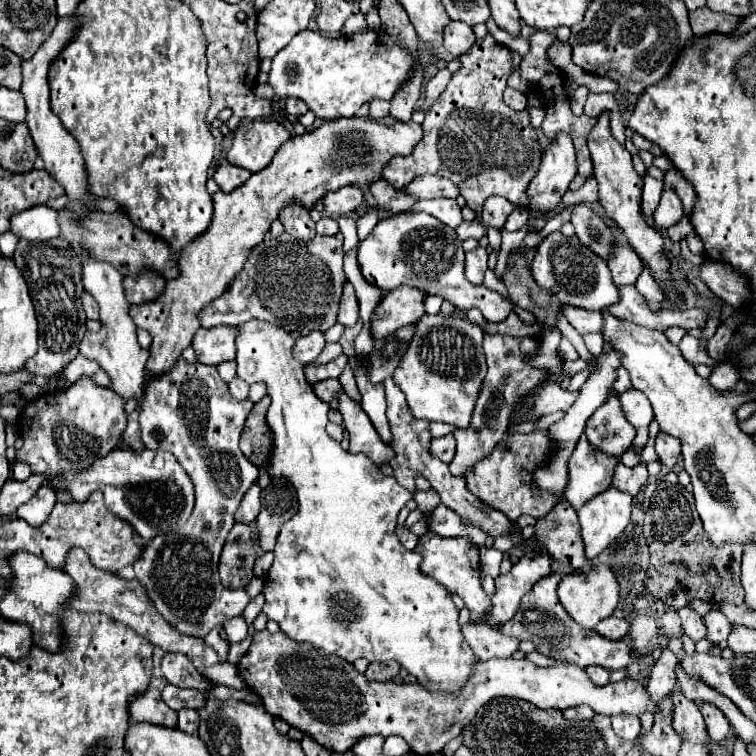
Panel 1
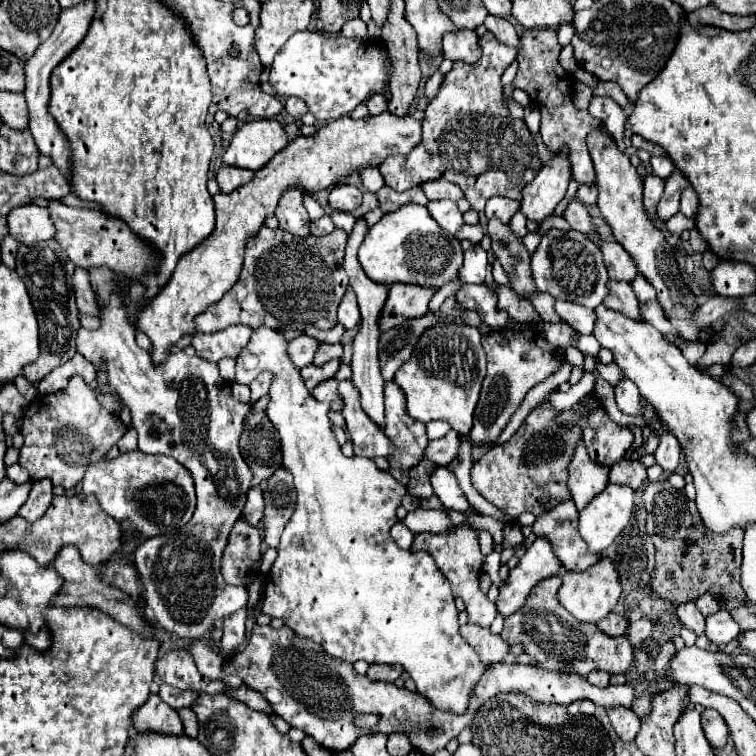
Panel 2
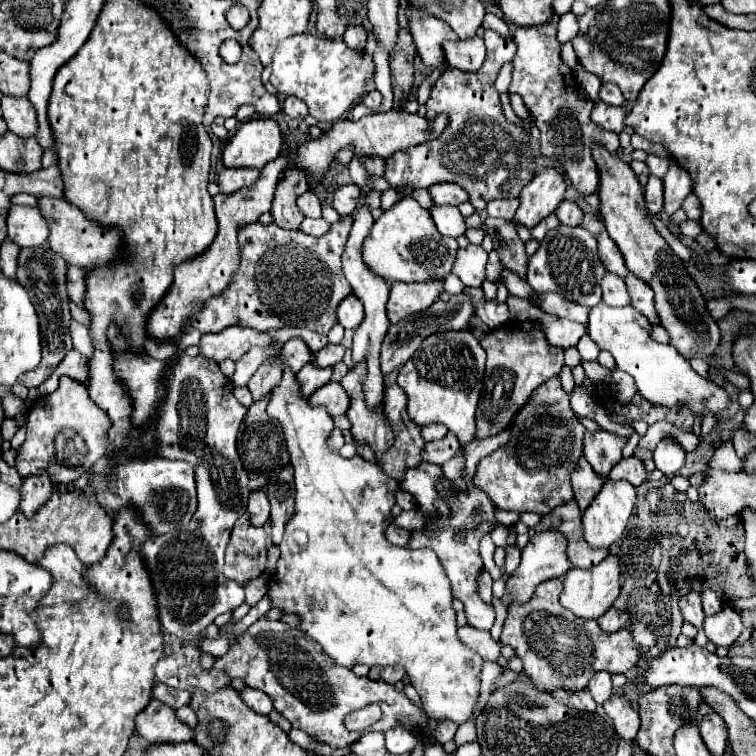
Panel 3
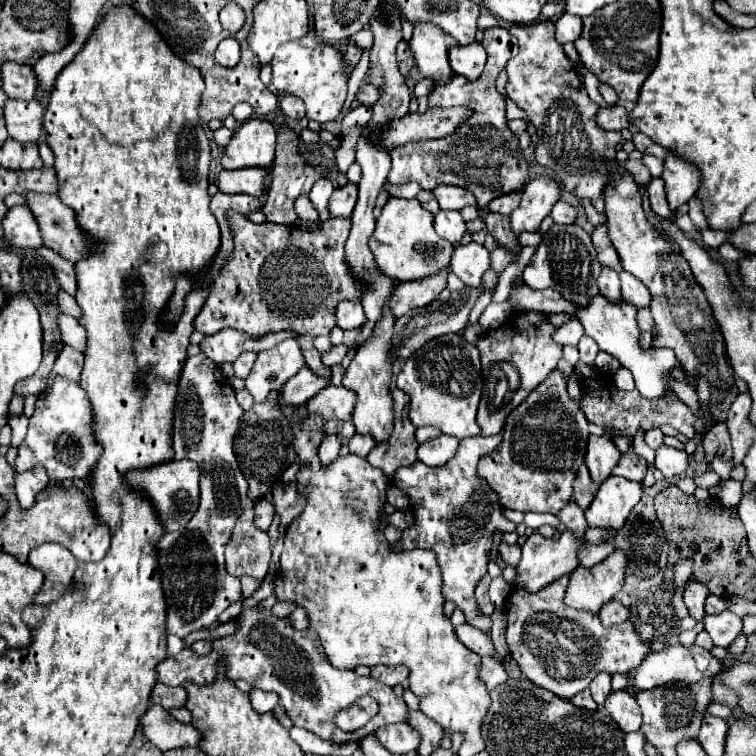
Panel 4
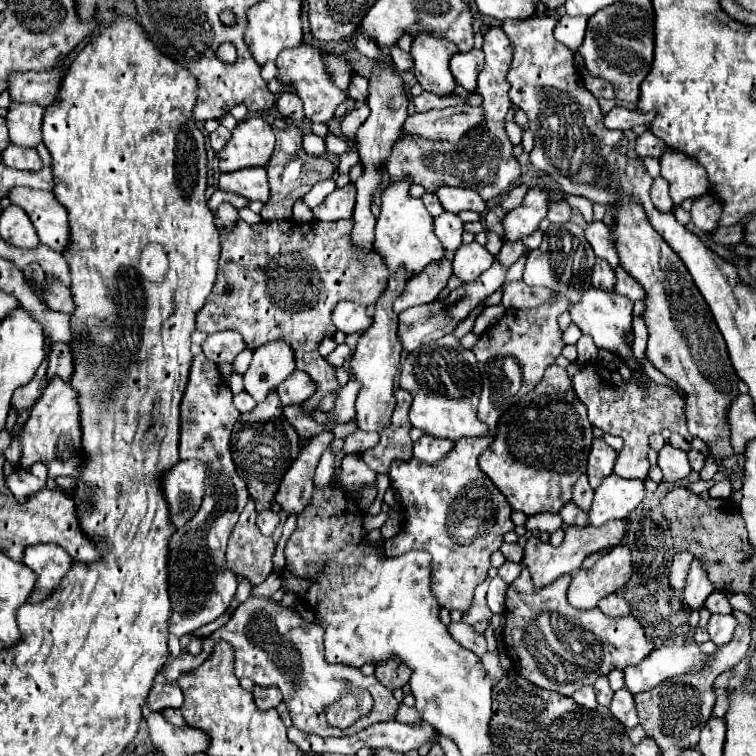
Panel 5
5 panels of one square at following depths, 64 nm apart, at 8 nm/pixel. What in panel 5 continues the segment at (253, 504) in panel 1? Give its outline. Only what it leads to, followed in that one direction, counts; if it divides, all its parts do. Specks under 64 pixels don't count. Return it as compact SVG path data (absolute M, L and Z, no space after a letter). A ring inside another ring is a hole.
M262 510L262 512L258 514L258 520L256 520L258 528L260 528L266 536L270 536L270 534L274 532L274 528L278 526L278 522L280 522L280 518L278 518L278 514L274 514L272 510Z

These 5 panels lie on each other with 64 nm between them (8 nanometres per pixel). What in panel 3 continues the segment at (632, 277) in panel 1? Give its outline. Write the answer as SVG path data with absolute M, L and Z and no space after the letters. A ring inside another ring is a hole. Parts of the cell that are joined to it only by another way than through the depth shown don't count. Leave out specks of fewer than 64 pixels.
M602 232L598 236L598 252L600 252L600 260L608 272L618 274L620 278L626 278L630 274L630 270L624 266L624 256L620 254L616 242L606 232Z

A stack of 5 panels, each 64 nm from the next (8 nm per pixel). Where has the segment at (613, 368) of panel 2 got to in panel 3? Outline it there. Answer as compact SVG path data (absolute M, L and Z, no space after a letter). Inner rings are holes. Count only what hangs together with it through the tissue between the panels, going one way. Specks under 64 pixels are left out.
M597 360L595 361L581 361L580 363L585 371L585 374L595 383L606 383L611 381L612 371L601 366Z

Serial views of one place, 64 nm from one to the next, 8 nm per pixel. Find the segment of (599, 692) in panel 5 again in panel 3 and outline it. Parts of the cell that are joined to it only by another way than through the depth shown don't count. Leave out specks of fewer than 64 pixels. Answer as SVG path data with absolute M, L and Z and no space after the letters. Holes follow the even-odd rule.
M596 672L592 676L592 680L588 682L588 690L592 694L592 698L598 702L598 704L604 704L610 694L612 694L612 682L610 682L610 674L608 672Z

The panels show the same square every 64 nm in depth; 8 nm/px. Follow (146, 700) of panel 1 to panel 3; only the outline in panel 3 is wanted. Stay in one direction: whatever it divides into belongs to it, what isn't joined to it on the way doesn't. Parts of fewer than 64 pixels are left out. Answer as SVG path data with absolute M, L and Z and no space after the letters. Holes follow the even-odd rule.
M152 698L150 706L146 706L136 716L136 732L140 736L144 736L148 742L186 742L186 740L192 740L192 730L176 718L176 714L170 706L156 702L156 698Z

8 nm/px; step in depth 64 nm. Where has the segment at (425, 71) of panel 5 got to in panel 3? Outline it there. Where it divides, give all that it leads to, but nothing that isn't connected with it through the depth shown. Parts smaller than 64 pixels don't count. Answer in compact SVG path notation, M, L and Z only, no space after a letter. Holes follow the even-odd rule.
M408 6L408 22L422 62L428 68L438 68L446 60L442 42L454 40L456 34L450 30L446 22L440 22L438 18L432 18L432 14L416 10L414 6Z

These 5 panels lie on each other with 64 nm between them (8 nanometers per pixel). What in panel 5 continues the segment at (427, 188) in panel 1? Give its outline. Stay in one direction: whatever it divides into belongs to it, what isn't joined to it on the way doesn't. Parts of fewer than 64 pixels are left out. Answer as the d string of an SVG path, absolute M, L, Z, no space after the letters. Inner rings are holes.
M440 186L436 190L436 196L444 210L448 212L462 212L462 210L474 210L474 212L484 212L486 204L482 198L476 194L476 190L466 190L466 188L450 188L450 186Z

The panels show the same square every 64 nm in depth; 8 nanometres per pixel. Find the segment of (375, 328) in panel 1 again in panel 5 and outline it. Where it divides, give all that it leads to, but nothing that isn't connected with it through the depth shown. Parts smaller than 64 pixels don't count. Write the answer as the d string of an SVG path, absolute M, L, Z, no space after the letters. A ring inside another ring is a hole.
M444 258L428 266L422 274L408 278L404 290L404 310L436 300L450 276L452 276L452 262Z

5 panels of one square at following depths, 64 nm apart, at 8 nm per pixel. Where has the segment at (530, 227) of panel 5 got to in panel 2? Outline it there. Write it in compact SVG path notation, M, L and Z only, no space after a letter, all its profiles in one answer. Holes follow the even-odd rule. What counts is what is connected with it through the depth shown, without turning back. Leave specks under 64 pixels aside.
M568 150L556 152L536 174L536 178L522 190L522 212L528 220L540 222L548 218L558 202L566 196L566 188L572 180L572 166L568 162Z

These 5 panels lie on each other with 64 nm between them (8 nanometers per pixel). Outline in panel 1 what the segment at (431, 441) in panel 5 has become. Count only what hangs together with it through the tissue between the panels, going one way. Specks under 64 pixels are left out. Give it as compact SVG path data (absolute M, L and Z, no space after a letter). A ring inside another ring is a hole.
M452 434L442 436L442 438L432 438L432 446L430 446L432 454L438 456L442 462L450 462L454 458L456 452L456 440Z

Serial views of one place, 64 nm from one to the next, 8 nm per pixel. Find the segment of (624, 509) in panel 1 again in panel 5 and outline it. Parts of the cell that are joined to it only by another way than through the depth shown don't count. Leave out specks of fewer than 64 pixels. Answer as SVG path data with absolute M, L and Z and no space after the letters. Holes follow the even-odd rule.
M610 474L594 492L594 502L588 512L592 526L602 526L608 520L624 520L644 498L642 480L626 480Z

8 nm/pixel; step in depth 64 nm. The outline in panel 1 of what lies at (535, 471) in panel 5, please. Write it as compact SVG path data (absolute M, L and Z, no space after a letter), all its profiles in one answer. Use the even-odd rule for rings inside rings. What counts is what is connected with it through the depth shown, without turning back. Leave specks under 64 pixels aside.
M534 430L530 434L506 436L504 442L500 442L488 458L478 462L476 468L466 474L466 486L472 494L482 498L486 504L504 512L512 522L522 514L542 518L560 500L548 492L536 490L532 484L532 472L540 462L544 462L544 458L548 458L548 452L550 452L550 442L546 432Z

